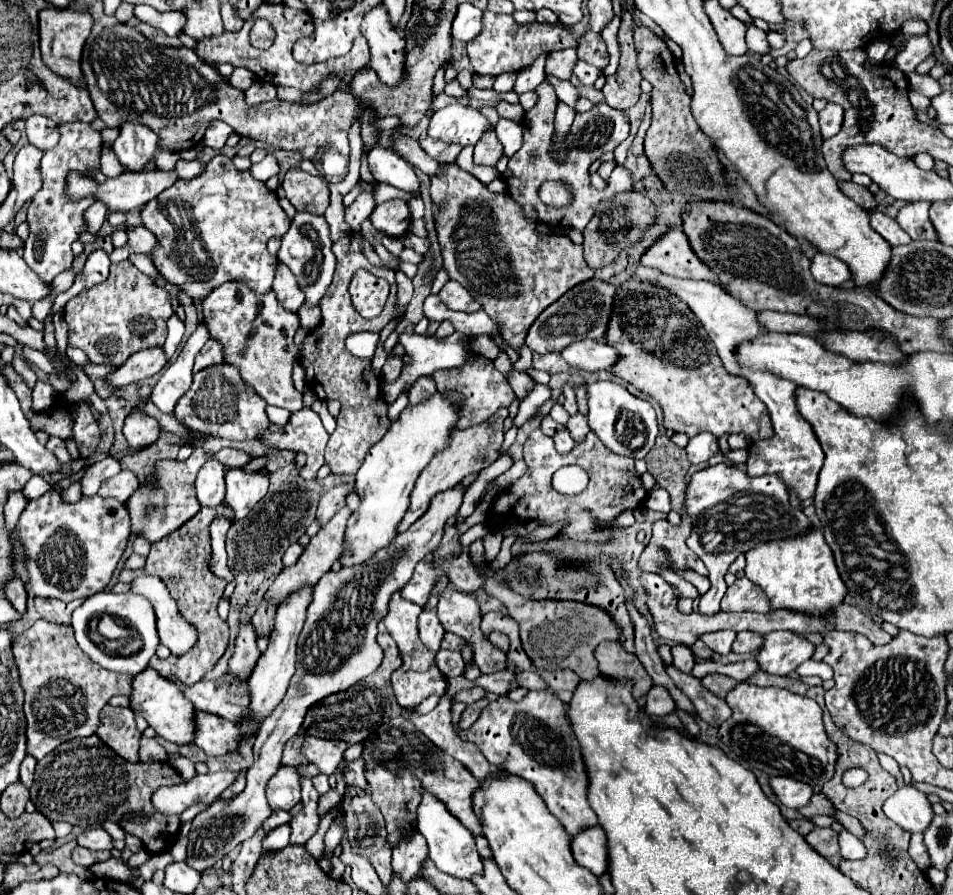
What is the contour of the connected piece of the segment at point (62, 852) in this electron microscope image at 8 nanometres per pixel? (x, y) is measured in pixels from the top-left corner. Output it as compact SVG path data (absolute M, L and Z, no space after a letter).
M66 843L62 845L62 847L54 849L52 853L40 853L40 855L36 855L34 861L40 863L40 865L48 865L48 863L52 863L52 865L56 865L60 871L64 871L64 873L67 874L77 875L82 879L95 879L96 877L87 868L78 867L78 865L72 863L72 859L70 859L71 849L76 846L77 843Z

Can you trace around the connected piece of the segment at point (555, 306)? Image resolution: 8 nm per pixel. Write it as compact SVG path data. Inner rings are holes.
M596 277L574 285L556 303L552 303L544 313L540 313L540 317L532 323L532 327L528 331L526 345L536 353L550 353L550 351L560 351L560 349L568 347L570 343L582 341L588 337L596 339L596 341L604 341L608 323L610 323L610 317L614 311L616 295L618 295L618 285L596 279Z

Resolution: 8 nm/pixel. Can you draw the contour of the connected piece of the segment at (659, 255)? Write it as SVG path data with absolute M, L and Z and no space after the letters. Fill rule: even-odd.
M670 225L668 231L646 249L640 263L658 267L660 271L680 279L708 279L718 283L716 275L704 263L700 263L698 257L694 257L688 239L684 239L684 233L678 225Z

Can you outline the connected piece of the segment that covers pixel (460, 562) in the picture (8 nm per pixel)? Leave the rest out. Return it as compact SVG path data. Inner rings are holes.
M464 547L454 557L444 557L444 559L438 559L436 555L428 553L416 565L412 579L400 589L400 595L406 601L412 601L424 607L430 593L436 589L436 585L440 585L442 579L452 583L458 591L464 591L470 595L484 589L484 577L482 573L472 569L470 549Z

